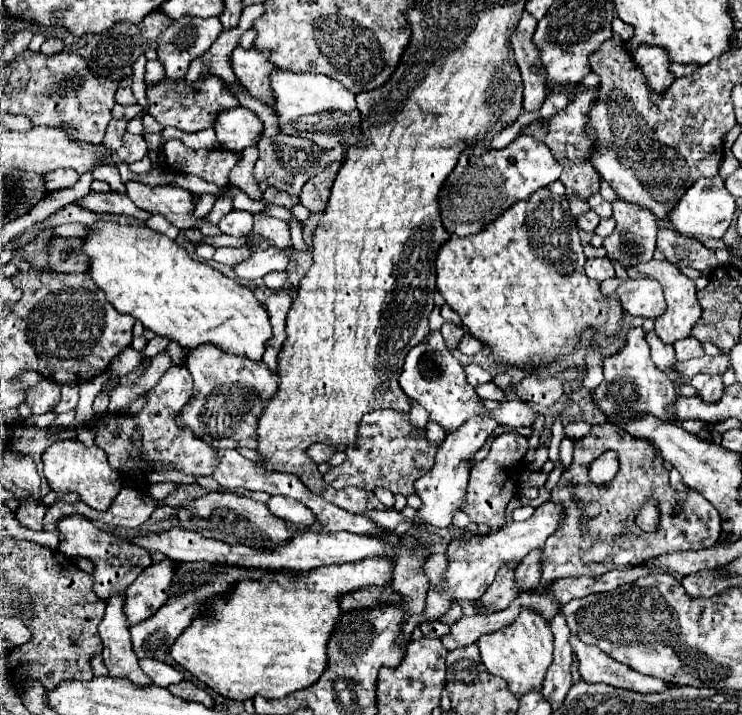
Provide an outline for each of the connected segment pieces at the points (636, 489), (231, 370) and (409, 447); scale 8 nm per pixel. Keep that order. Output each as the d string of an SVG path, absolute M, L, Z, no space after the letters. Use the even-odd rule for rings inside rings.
M610 422L592 426L590 434L574 442L574 462L562 474L562 482L580 486L552 488L552 500L566 506L566 520L546 542L542 554L542 588L560 578L602 576L608 570L626 570L662 554L712 548L718 542L720 514L716 512L716 508L694 490L688 492L686 502L682 504L682 508L678 508L678 494L674 492L674 488L670 488L668 470L662 466L662 462L662 456L656 456L654 448L648 442L638 442L638 438L630 436L620 426L612 426ZM612 432L618 434L612 436ZM608 450L614 450L620 462L620 472L614 476L614 486L582 486L588 484L588 466L594 460L592 456L602 456ZM610 488L616 494L612 494ZM570 496L576 496L578 502L570 502ZM650 496L654 496L660 504L660 528L654 534L642 532L634 522L636 512Z
M202 344L194 350L188 352L186 358L186 368L190 370L194 378L194 392L188 404L182 408L178 416L180 426L188 426L200 440L210 444L212 448L236 448L236 446L246 446L246 448L256 448L256 426L258 418L266 406L266 402L274 396L276 386L278 386L278 374L270 372L264 362L252 362L244 356L234 356L226 354L212 344Z
M376 410L362 418L356 432L356 442L346 450L346 460L340 466L332 466L324 472L324 482L332 488L356 486L362 490L374 490L378 486L388 488L392 494L414 494L414 482L434 466L436 448L428 444L424 432L410 426L408 414L394 410Z

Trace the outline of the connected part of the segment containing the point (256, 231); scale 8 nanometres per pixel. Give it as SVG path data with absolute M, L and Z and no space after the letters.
M254 214L254 228L248 234L248 244L252 252L260 252L262 248L286 248L290 246L290 226L282 220Z

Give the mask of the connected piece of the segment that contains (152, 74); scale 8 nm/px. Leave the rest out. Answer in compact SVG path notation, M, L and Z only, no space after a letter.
M148 60L148 64L146 64L146 84L148 84L148 86L158 84L160 78L164 78L160 60Z

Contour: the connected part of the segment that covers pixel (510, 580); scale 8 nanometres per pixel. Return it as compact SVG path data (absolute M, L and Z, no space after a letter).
M500 570L502 576L494 578L494 584L488 588L488 592L478 600L480 604L486 604L484 614L494 614L498 610L504 610L510 606L510 602L518 596L516 582L514 582L514 570Z

